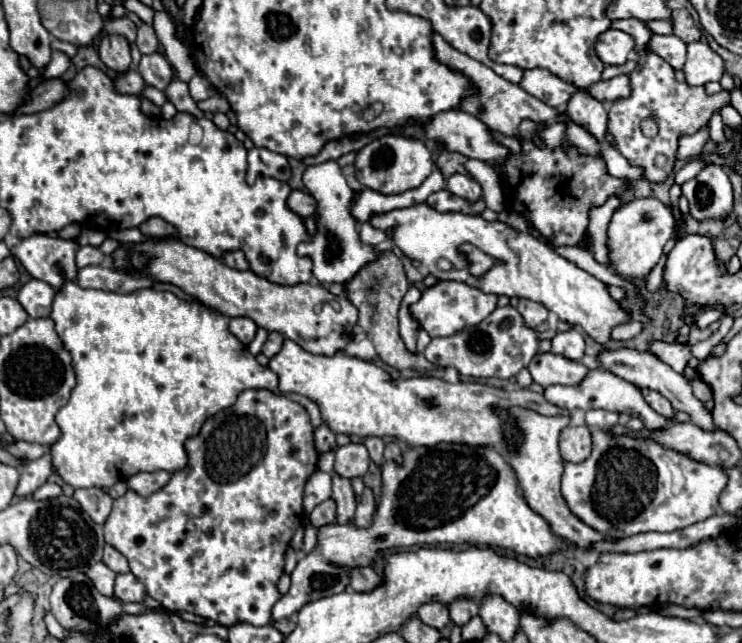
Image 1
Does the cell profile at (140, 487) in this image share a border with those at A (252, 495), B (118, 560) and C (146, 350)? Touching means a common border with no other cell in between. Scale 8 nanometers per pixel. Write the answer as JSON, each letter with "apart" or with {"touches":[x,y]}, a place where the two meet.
{"A":{"touches":[153,492]},"B":"apart","C":{"touches":[149,472]}}

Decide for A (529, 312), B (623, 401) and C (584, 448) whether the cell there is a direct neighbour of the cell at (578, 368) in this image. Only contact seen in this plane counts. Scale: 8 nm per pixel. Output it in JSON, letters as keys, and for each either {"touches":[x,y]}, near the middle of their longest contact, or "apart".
{"A":"apart","B":{"touches":[568,385]},"C":"apart"}

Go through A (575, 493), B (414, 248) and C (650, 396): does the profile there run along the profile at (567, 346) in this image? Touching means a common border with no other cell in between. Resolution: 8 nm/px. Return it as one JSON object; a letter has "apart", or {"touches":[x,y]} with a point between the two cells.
{"A":"apart","B":{"touches":[580,330]},"C":"apart"}

